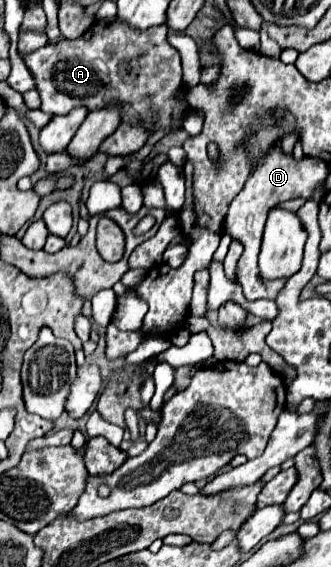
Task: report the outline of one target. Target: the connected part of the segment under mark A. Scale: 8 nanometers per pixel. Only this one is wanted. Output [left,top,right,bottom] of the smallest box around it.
[19,18,189,130]

